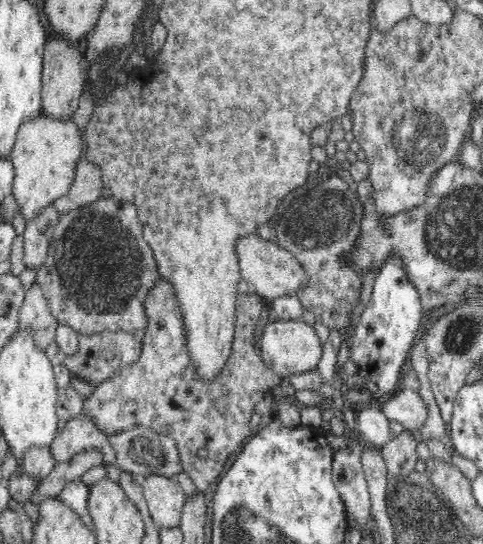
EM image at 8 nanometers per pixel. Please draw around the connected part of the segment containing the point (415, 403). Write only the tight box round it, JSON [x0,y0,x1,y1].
[378,388,428,429]

